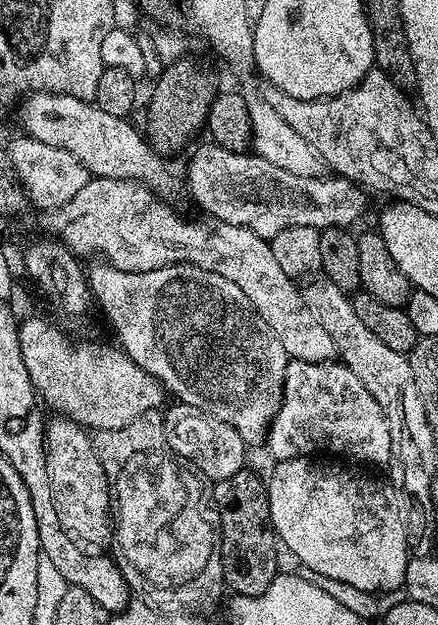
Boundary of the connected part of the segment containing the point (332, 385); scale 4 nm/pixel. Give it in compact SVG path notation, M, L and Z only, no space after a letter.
M290 360L286 366L286 377L282 383L282 402L275 412L273 420L270 422L270 430L266 434L264 441L265 447L270 447L270 452L274 455L275 461L296 459L298 457L313 457L313 452L331 452L331 457L344 458L340 456L351 456L354 460L363 460L366 464L382 464L389 465L390 447L392 446L392 438L388 430L388 422L386 415L382 412L382 407L376 402L376 398L372 398L372 394L368 394L368 386L364 386L364 382L360 382L360 378L356 374L352 374L352 370L348 370L346 365L341 362L323 362L320 360Z

